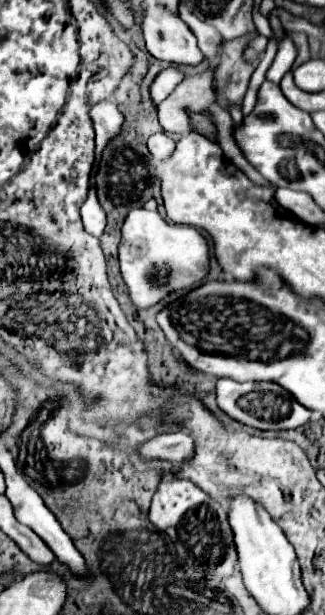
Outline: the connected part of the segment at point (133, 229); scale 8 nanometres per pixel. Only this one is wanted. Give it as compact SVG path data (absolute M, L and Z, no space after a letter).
M130 209L122 223L118 259L134 305L152 307L156 303L166 303L172 295L182 295L186 289L204 281L208 271L208 245L194 227L168 223L158 211Z

